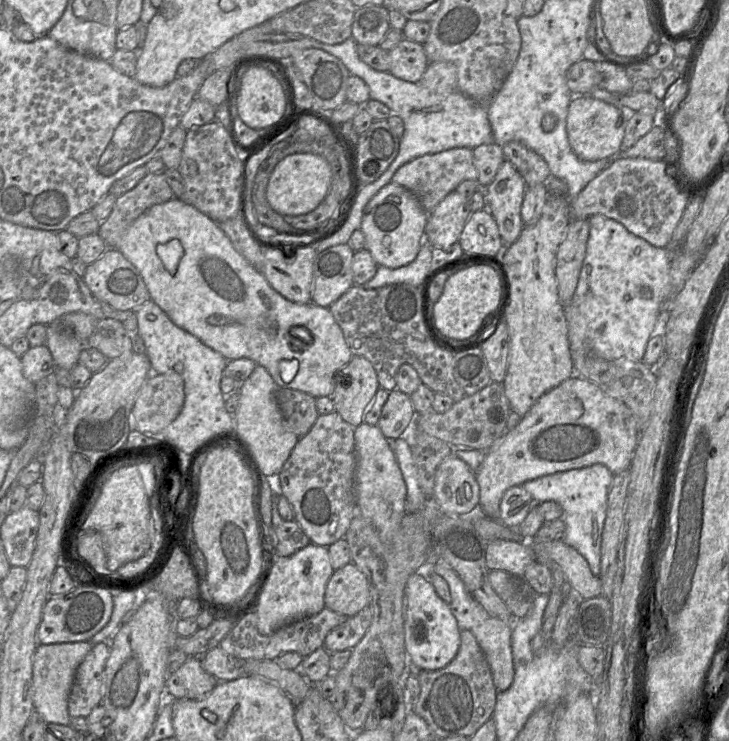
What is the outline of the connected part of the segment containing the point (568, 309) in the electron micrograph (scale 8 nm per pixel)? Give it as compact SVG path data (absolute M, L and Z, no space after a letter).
M603 214L588 217L588 222L589 237L578 283L571 303L564 306L570 351L593 349L598 356L607 360L627 358L642 361L647 343L657 329L663 307L674 297L670 249L651 245L629 232L621 223Z

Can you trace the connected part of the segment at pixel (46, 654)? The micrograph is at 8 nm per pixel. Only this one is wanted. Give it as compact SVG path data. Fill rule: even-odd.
M88 641L39 644L32 658L32 688L34 713L47 724L69 725L68 697L76 670L92 649Z

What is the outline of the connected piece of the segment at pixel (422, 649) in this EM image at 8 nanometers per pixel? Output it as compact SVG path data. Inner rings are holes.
M412 574L405 586L405 648L408 663L421 670L435 671L446 667L460 646L460 628L450 605L436 593L429 577Z

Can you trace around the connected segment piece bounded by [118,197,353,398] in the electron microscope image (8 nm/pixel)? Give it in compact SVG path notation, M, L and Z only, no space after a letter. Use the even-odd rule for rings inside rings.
M174 197L140 215L126 231L118 250L138 269L150 299L170 320L225 359L253 360L269 372L278 388L299 390L314 398L333 394L335 375L349 363L353 354L329 308L312 302L296 304L280 295L264 275L234 249L227 235L207 215ZM294 327L308 330L302 332L303 339L291 336Z

